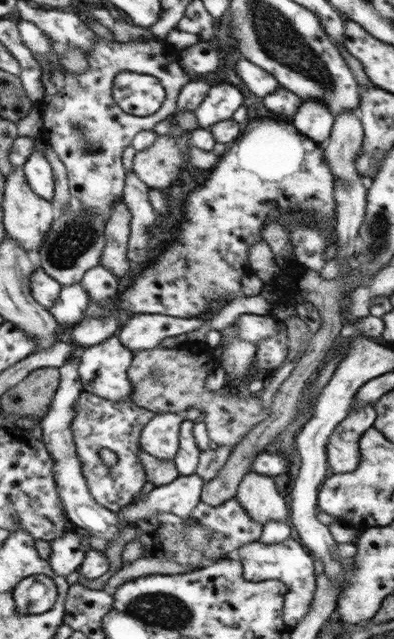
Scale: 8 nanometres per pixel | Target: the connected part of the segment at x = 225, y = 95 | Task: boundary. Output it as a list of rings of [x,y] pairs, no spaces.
[[[231,84],[212,86],[204,101],[194,110],[199,128],[210,130],[224,120],[232,118],[233,113],[243,104],[243,94]]]

